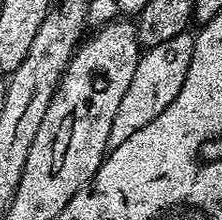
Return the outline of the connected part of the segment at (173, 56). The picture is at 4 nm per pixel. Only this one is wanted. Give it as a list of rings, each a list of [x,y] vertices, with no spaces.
[[[185,32],[174,36],[174,40],[166,40],[166,44],[147,47],[140,55],[140,63],[134,72],[134,80],[130,80],[130,88],[126,88],[126,96],[122,96],[122,104],[118,108],[118,116],[114,116],[114,128],[110,128],[109,147],[122,144],[122,140],[134,136],[158,116],[178,96],[178,88],[182,88],[182,80],[186,80],[186,72],[190,68],[190,60],[194,56],[195,37]]]

